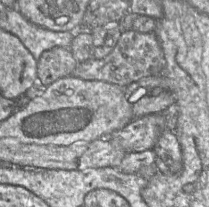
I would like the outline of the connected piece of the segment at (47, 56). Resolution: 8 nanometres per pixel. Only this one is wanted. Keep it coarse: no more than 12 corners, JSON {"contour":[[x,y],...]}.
{"contour":[[54,47],[37,60],[37,76],[47,87],[72,75],[70,48]]}

